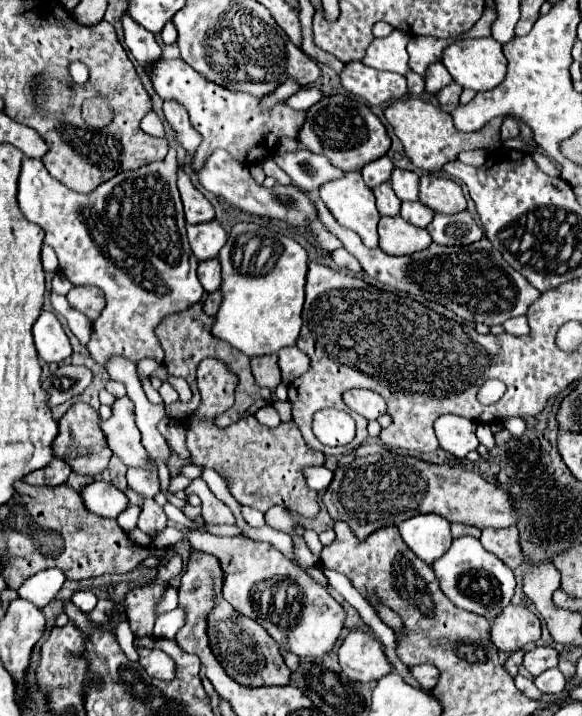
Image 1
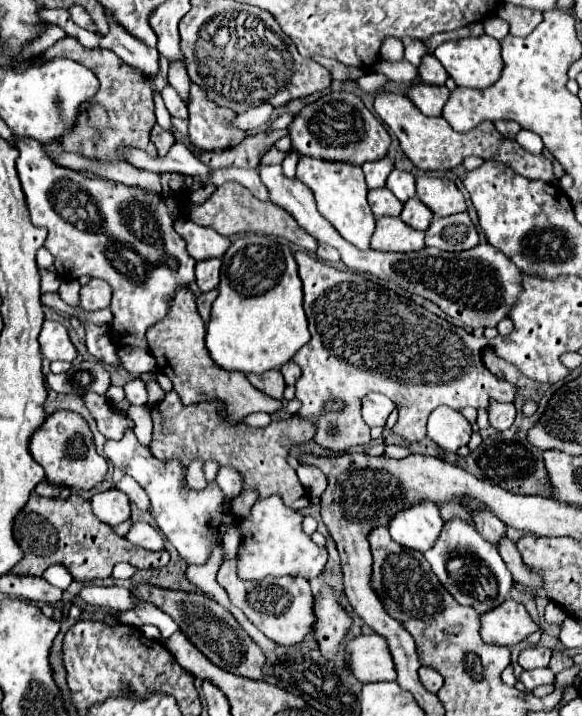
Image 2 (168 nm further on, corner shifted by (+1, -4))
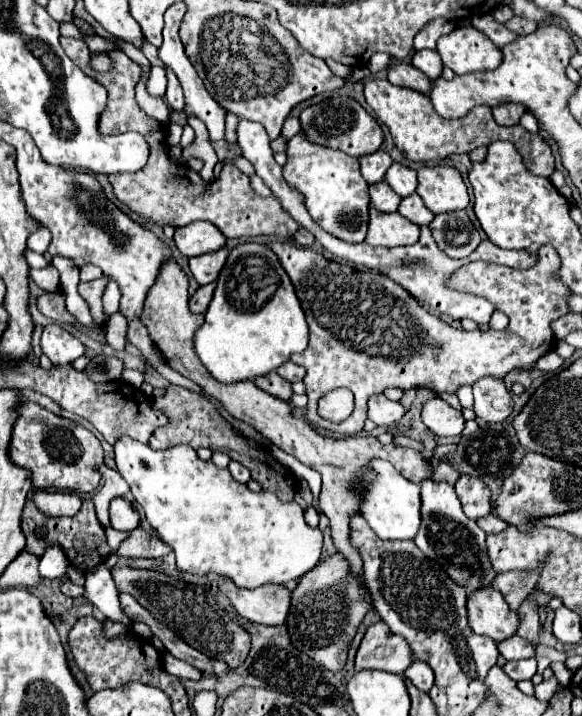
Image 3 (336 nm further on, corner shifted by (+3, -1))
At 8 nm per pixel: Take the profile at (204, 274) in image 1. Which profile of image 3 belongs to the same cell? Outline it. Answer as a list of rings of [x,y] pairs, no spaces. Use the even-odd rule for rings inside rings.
[[[228,247],[192,257],[190,259],[190,271],[192,271],[194,279],[198,281],[198,285],[206,285],[206,283],[216,281],[220,275],[220,269],[226,263],[226,257],[228,257]]]

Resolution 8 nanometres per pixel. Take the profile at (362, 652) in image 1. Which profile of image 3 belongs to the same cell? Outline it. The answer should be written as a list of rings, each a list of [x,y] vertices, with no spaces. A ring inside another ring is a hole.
[[[380,621],[368,627],[360,643],[356,653],[356,671],[380,669],[388,673],[402,673],[412,661],[412,649],[406,639],[392,633],[388,625]]]

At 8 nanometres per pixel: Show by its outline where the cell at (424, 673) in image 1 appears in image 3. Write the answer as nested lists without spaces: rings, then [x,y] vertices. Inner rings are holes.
[[[414,661],[406,671],[404,671],[404,677],[414,683],[414,687],[418,687],[420,691],[428,693],[430,687],[434,685],[434,671],[422,663],[422,661]]]

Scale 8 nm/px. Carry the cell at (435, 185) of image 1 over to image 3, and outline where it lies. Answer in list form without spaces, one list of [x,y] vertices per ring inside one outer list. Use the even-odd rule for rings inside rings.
[[[424,165],[418,169],[418,189],[424,205],[434,213],[466,209],[468,191],[458,169],[450,165]]]

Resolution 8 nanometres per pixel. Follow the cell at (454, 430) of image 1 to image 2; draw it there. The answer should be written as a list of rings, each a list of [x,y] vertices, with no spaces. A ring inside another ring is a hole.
[[[440,406],[428,418],[428,438],[434,440],[442,450],[458,452],[458,448],[468,446],[472,436],[470,422],[448,406]]]

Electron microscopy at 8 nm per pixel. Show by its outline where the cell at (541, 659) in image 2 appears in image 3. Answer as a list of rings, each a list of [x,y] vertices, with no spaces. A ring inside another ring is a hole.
[[[512,635],[512,637],[508,637],[508,639],[504,639],[504,641],[500,641],[500,643],[496,643],[498,645],[498,651],[500,651],[500,655],[506,659],[506,661],[518,661],[518,659],[528,659],[528,657],[534,657],[534,647],[526,641],[526,639],[522,639],[522,637],[518,637],[518,635]]]

